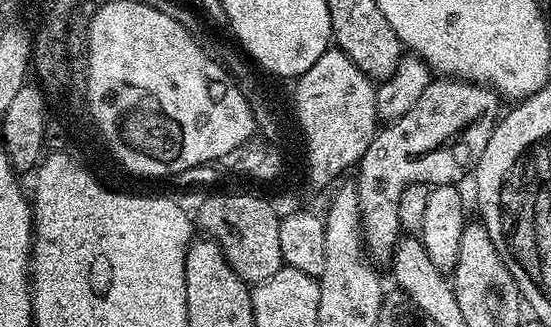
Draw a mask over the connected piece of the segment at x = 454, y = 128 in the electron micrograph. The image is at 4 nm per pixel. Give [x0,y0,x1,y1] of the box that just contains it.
[356,77,500,264]

